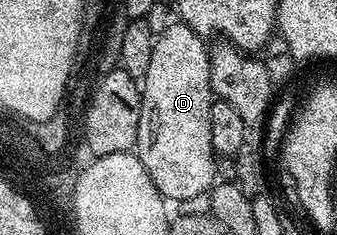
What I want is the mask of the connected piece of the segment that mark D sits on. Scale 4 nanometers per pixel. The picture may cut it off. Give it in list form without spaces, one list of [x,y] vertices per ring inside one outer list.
[[[180,20],[157,36],[151,48],[151,64],[147,64],[141,86],[143,117],[135,150],[166,200],[199,196],[215,182],[215,147],[209,127],[211,104],[215,101],[210,57],[206,39]]]

